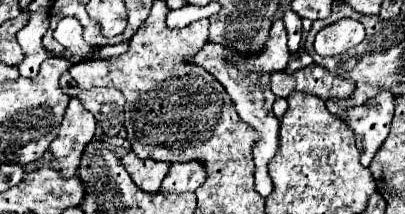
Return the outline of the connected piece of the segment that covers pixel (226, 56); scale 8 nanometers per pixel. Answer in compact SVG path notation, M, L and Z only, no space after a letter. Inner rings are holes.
M276 18L264 50L252 58L240 58L240 54L232 54L232 50L228 50L224 46L216 46L216 44L206 44L198 54L186 58L188 64L196 64L196 66L208 70L226 88L226 92L232 98L234 108L238 110L238 116L242 118L242 122L250 124L260 134L260 142L256 142L256 146L254 146L254 164L256 164L254 188L264 198L268 198L272 192L272 182L268 176L268 162L276 154L278 130L280 130L280 120L272 114L272 104L274 104L276 96L272 94L272 90L268 90L268 76L274 70L286 68L288 58L290 58L290 50L288 50L286 40L288 38L286 38L284 22L282 22L282 18Z

